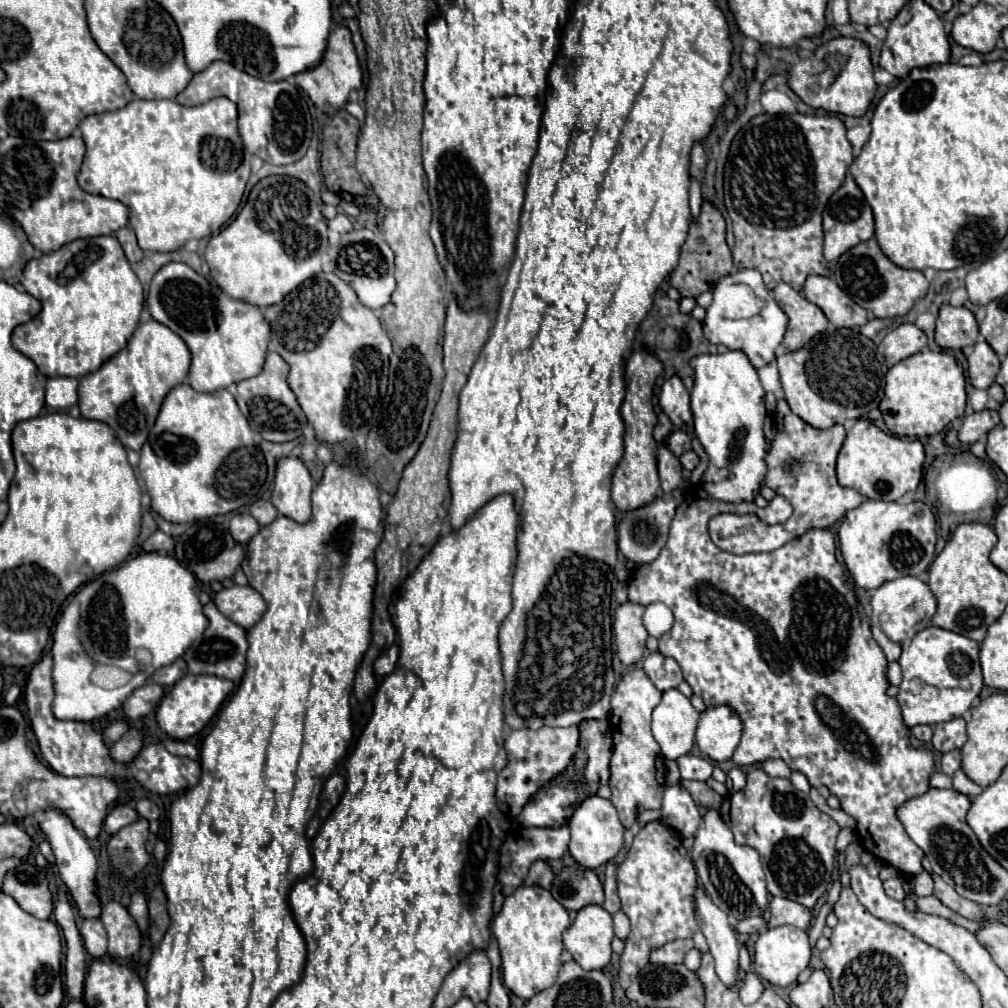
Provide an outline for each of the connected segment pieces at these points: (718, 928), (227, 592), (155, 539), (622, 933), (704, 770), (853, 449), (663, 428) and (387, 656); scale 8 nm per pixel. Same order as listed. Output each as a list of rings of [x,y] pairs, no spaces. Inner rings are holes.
[[[697,889],[697,921],[709,943],[709,951],[715,959],[715,971],[727,987],[739,983],[739,943],[737,933],[729,927],[727,915],[709,901],[707,893]]]
[[[233,585],[233,587],[221,589],[215,595],[215,605],[225,617],[241,625],[243,629],[251,629],[267,609],[265,599],[249,585],[245,587]]]
[[[155,531],[145,543],[143,543],[143,549],[145,551],[165,551],[165,553],[171,553],[175,547],[173,539],[161,531]]]
[[[615,913],[613,919],[615,919],[615,925],[613,925],[615,937],[619,937],[621,941],[625,941],[627,935],[629,935],[629,919],[625,917],[625,913]]]
[[[683,755],[681,759],[677,759],[679,763],[679,771],[681,771],[681,779],[695,779],[695,781],[707,781],[711,777],[713,765],[697,755]]]
[[[857,419],[837,457],[837,479],[843,487],[857,489],[869,499],[897,501],[905,493],[917,489],[923,477],[923,463],[925,453],[921,441],[890,435],[869,419]]]
[[[660,413],[658,416],[657,427],[655,427],[655,439],[657,441],[665,441],[667,437],[669,437],[669,433],[671,433],[671,421],[669,421],[669,417],[665,415],[665,413]]]
[[[389,647],[385,653],[381,653],[381,655],[379,655],[379,659],[377,659],[377,661],[375,661],[375,665],[373,665],[375,673],[377,673],[377,675],[389,675],[389,673],[395,669],[397,655],[399,655],[397,647]]]

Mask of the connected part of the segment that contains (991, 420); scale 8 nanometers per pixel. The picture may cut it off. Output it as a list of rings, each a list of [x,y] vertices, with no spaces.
[[[989,409],[967,415],[959,429],[959,441],[971,445],[975,441],[985,439],[985,435],[997,425],[997,421],[999,421],[997,411],[989,411]]]

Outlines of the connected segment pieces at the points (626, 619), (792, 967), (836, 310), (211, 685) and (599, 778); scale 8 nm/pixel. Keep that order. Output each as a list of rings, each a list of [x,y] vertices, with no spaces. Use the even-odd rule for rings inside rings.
[[[623,603],[617,607],[613,633],[617,643],[617,657],[625,667],[635,665],[645,655],[647,629],[641,623],[645,607],[637,603]]]
[[[791,925],[767,929],[765,933],[759,935],[755,943],[755,957],[753,957],[755,973],[777,987],[793,985],[797,981],[797,975],[809,965],[809,959],[811,959],[811,945],[809,945],[807,931]]]
[[[809,275],[803,287],[803,295],[817,305],[825,317],[835,327],[855,327],[865,325],[869,315],[865,309],[861,309],[853,299],[849,299],[835,281],[821,277],[821,275]]]
[[[185,675],[161,699],[157,707],[157,723],[171,739],[185,741],[197,735],[211,721],[211,717],[217,713],[217,709],[233,689],[235,689],[235,683],[229,679],[221,679],[213,675]]]
[[[581,721],[581,749],[589,755],[585,777],[593,783],[605,785],[609,781],[609,759],[611,759],[611,733],[607,721]]]

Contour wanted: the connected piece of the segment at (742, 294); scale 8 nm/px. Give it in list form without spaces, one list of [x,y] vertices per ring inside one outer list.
[[[755,269],[735,271],[723,277],[713,289],[713,303],[703,319],[703,335],[713,345],[725,345],[731,351],[743,351],[755,369],[765,367],[775,359],[775,351],[783,341],[787,317],[765,289],[761,273]]]

